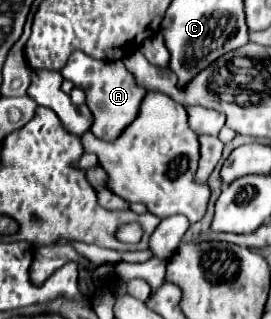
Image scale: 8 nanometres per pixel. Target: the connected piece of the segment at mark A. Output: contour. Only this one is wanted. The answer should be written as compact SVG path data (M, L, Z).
M74 52L68 60L68 64L60 70L60 74L66 80L74 82L74 86L80 86L86 92L86 104L94 114L94 122L92 122L90 130L104 142L112 142L124 132L124 128L136 118L140 102L146 94L146 90L140 88L132 80L132 74L126 72L126 68L120 60L100 62L100 60L86 56L84 52Z

